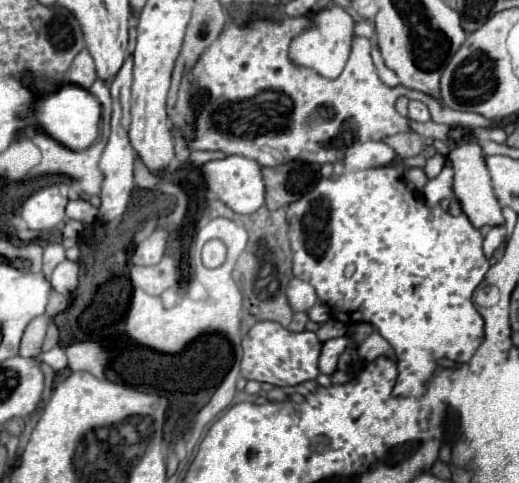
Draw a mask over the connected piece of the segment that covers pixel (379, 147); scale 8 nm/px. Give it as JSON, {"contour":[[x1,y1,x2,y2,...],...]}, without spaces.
{"contour":[[384,140,364,142,352,156,346,158,346,168,376,168,386,166,394,160,396,152]]}

